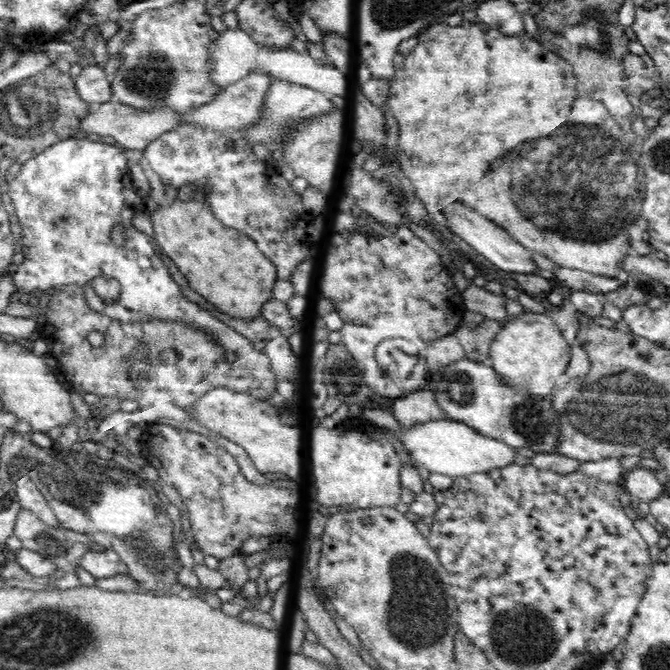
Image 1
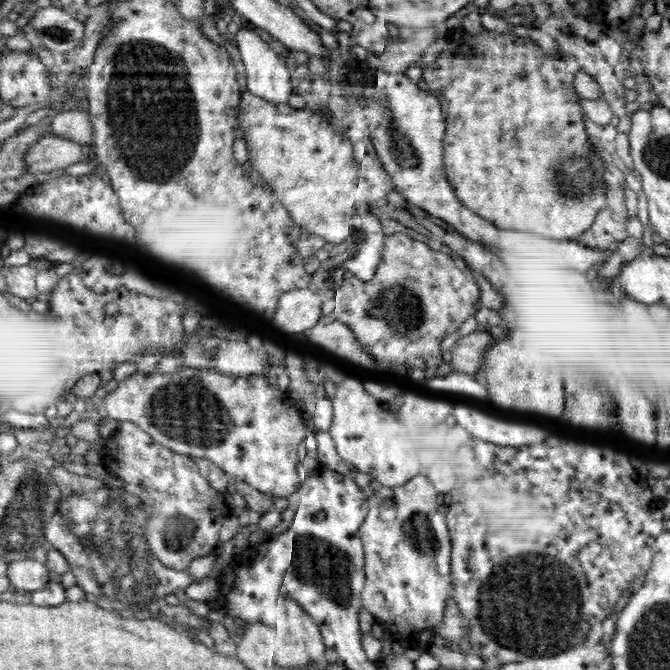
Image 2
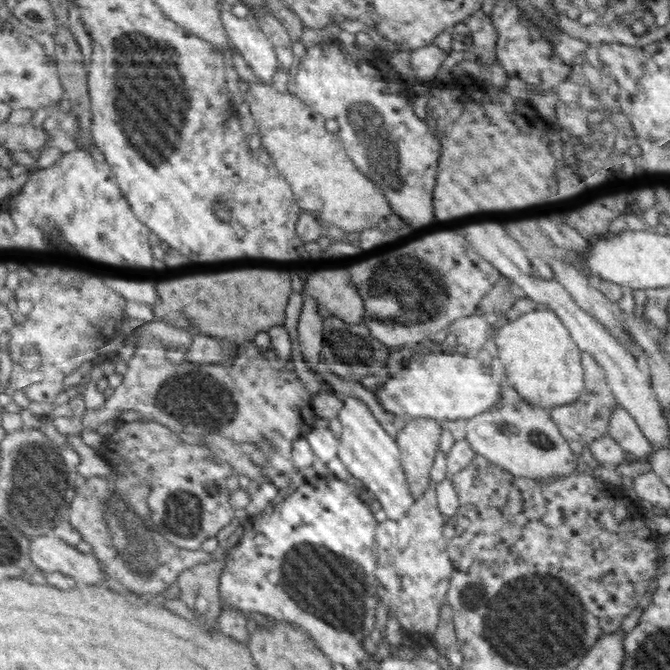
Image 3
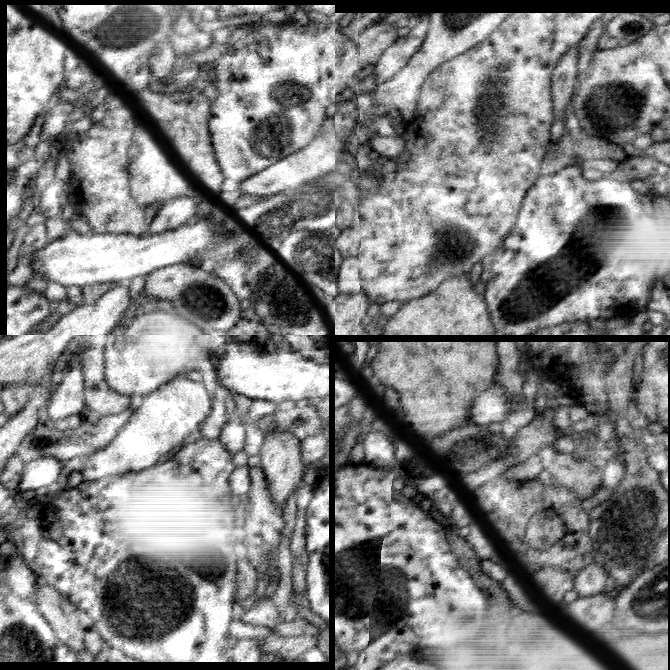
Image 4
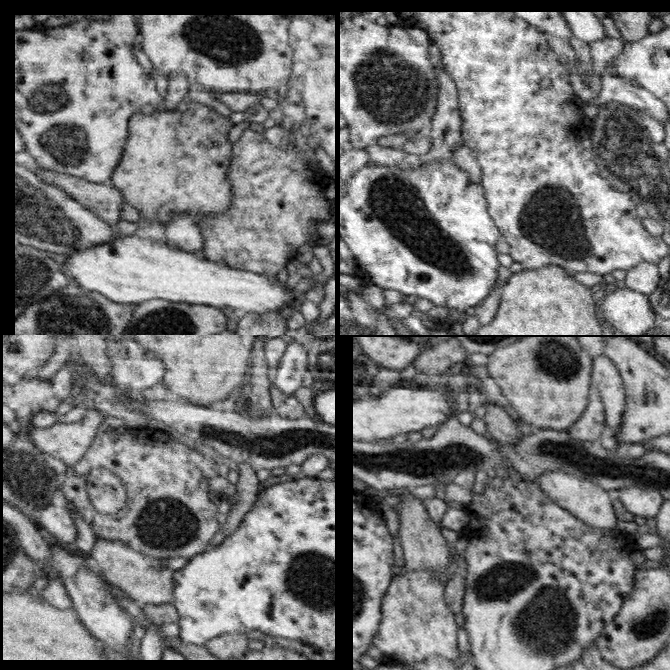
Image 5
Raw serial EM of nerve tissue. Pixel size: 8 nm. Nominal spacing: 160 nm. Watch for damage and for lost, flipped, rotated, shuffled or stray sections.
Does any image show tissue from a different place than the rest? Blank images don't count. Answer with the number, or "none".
none

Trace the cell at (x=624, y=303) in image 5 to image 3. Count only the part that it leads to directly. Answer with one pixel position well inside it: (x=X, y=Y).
(x=332, y=286)

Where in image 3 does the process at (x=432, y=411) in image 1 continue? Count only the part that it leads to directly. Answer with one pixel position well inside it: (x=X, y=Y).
(x=419, y=443)

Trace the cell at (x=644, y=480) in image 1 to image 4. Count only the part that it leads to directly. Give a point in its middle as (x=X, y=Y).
(x=67, y=400)

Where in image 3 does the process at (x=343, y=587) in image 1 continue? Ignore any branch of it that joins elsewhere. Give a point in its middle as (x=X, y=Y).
(x=414, y=569)

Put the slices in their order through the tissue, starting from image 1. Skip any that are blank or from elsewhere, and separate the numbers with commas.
1, 2, 3, 4, 5

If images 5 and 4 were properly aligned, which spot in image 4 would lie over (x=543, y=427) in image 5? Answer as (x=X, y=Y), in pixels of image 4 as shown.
(x=147, y=393)

